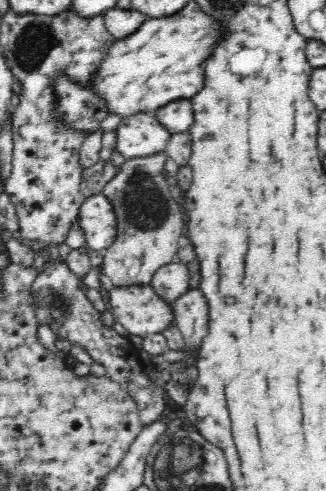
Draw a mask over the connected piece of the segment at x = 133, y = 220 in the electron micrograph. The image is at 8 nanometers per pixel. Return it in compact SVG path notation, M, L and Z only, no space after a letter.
M158 150L149 156L130 158L117 167L114 177L102 188L102 194L110 200L117 217L116 239L110 247L101 251L104 260L102 273L110 278L114 286L149 284L158 269L177 261L176 251L178 251L178 239L184 231L184 217L168 189L167 172L164 169L166 159L168 155L164 150Z

